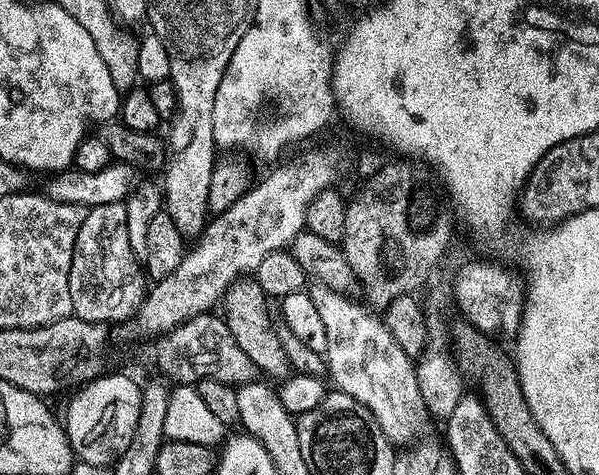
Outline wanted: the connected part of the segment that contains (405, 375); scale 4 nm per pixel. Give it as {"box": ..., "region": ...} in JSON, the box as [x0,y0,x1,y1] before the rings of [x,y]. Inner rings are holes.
{"box":[307,284,427,447],"region":[[[310,284],[307,292],[309,298],[315,303],[315,311],[319,311],[319,319],[323,319],[323,331],[327,331],[327,347],[324,351],[324,358],[328,365],[328,380],[330,382],[333,380],[337,384],[334,386],[340,392],[351,395],[359,403],[363,403],[363,407],[367,407],[367,411],[371,411],[371,415],[375,415],[375,423],[379,423],[379,427],[383,431],[383,435],[387,435],[390,445],[401,447],[412,442],[414,440],[413,432],[421,428],[424,421],[427,420],[423,395],[419,395],[417,366],[414,358],[405,354],[403,347],[399,347],[399,343],[395,343],[395,339],[391,339],[391,331],[387,331],[384,320],[378,314],[376,317],[373,314],[376,312],[372,308],[366,307],[364,304],[361,306],[359,302],[352,301],[354,299],[352,296],[336,293],[334,289],[329,289],[326,285]]]}

